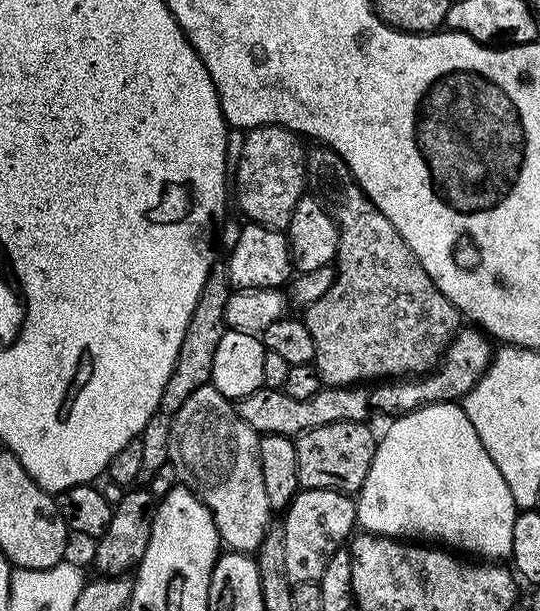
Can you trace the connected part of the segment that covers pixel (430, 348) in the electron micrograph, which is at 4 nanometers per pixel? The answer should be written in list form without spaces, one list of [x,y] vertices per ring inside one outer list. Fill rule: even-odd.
[[[316,145],[313,148],[313,151],[311,148],[306,155],[306,183],[311,194],[315,195],[323,203],[324,208],[328,210],[330,217],[336,222],[336,228],[340,234],[338,237],[338,253],[334,260],[336,269],[334,285],[330,285],[330,289],[326,289],[326,293],[322,293],[322,297],[318,297],[318,301],[314,301],[308,306],[302,315],[306,329],[310,329],[310,337],[314,337],[314,353],[316,354],[314,366],[320,374],[321,384],[329,387],[351,387],[353,385],[367,384],[369,382],[367,379],[376,379],[372,381],[395,381],[401,377],[423,377],[429,371],[437,370],[440,360],[444,358],[445,351],[452,344],[452,340],[456,338],[456,332],[462,326],[460,312],[444,296],[442,289],[438,289],[438,285],[434,285],[430,273],[426,273],[426,269],[422,269],[418,257],[412,252],[410,245],[406,245],[402,233],[398,233],[398,229],[394,229],[394,225],[390,225],[387,217],[372,204],[368,194],[361,189],[356,178],[350,173],[346,161],[342,161],[342,157],[338,157],[338,153],[334,153],[329,147]]]

